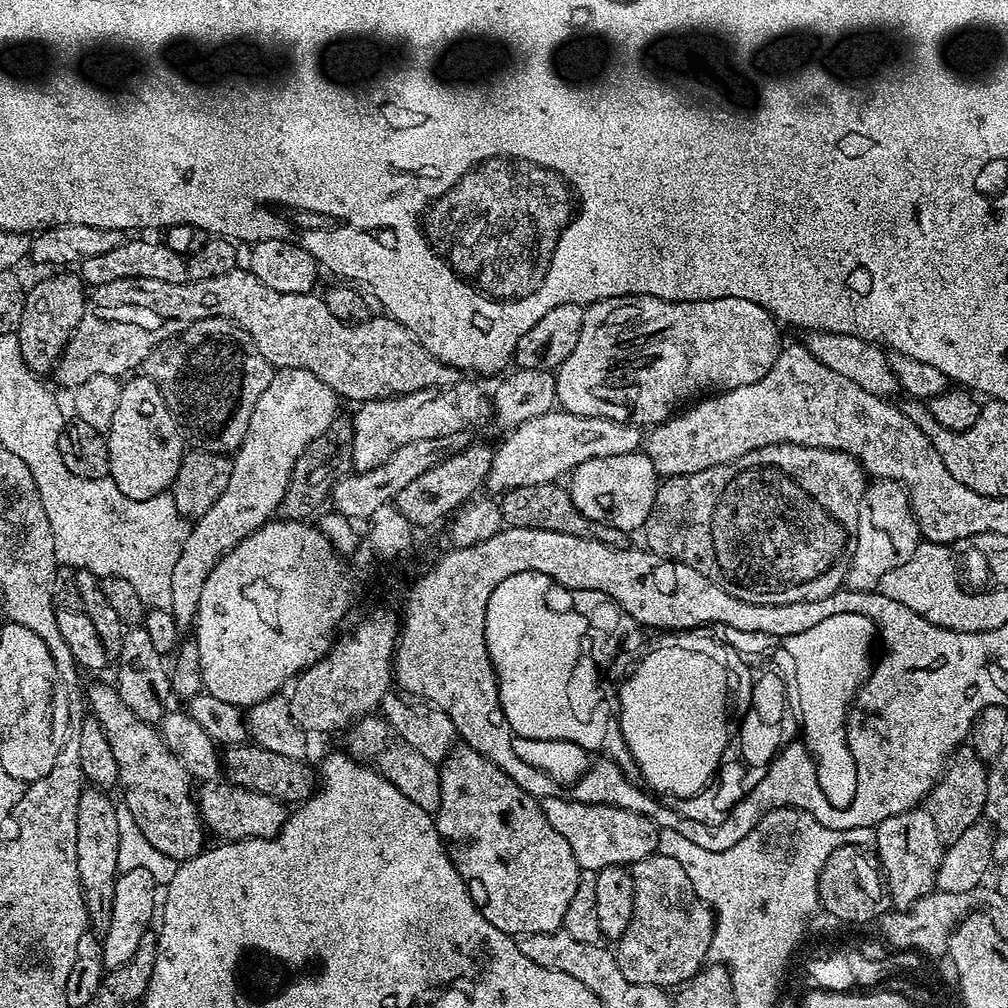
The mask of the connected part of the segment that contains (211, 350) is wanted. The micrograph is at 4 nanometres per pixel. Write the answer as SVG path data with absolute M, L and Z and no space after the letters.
M220 316L206 318L194 322L177 336L164 340L158 345L142 365L143 375L158 386L166 406L180 425L187 443L193 449L205 452L235 453L240 443L246 438L246 430L250 426L250 414L254 414L254 402L262 398L262 390L270 386L273 366L258 354L258 346L232 320L223 320Z

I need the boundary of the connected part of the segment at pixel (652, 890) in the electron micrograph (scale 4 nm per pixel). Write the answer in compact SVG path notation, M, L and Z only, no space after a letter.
M653 854L631 864L630 871L634 882L634 914L630 918L630 926L626 926L626 934L622 934L614 944L618 970L622 970L622 975L630 978L630 982L665 990L683 986L705 967L709 959L714 913L694 890L690 878L686 878L686 870L682 870L682 865L674 862L674 858Z

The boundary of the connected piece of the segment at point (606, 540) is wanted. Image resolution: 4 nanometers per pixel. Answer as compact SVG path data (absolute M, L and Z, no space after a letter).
M560 482L518 486L514 490L503 493L499 497L498 503L505 525L509 528L550 530L558 534L570 534L574 538L588 538L594 542L602 542L611 548L626 548L630 544L629 533L618 530L618 526L610 526L606 522L597 520L588 520L586 514L582 514L578 510L578 506L574 506L567 487Z

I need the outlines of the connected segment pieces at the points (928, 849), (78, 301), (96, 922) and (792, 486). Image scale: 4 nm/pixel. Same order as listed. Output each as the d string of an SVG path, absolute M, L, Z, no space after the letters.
M921 807L891 815L876 825L874 852L882 874L888 878L892 906L904 911L935 889L936 872L944 856L945 845L927 809Z
M56 270L53 276L37 282L27 289L22 310L22 322L16 329L16 337L26 366L37 374L51 373L60 360L68 340L74 334L86 303L86 285L72 270Z
M95 786L83 789L78 798L78 878L84 891L91 931L102 934L114 914L114 886L118 875L119 813L107 791Z
M771 444L758 450L750 450L750 454L742 454L729 464L719 464L710 470L698 470L698 474L670 476L661 479L656 485L654 506L650 510L650 518L646 518L642 529L643 543L647 551L665 556L668 560L681 560L686 566L698 570L706 578L710 578L726 594L734 594L742 602L751 604L793 604L794 602L814 602L841 591L848 579L848 567L854 554L854 546L858 538L858 510L860 499L866 491L866 473L862 465L850 454L839 452L833 448L803 448L801 444Z

